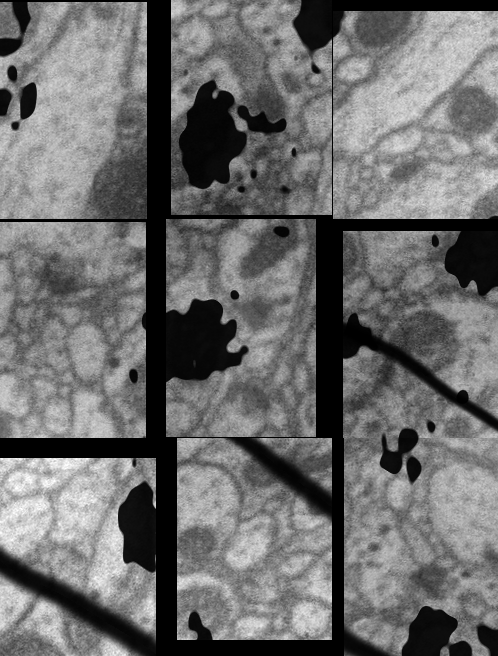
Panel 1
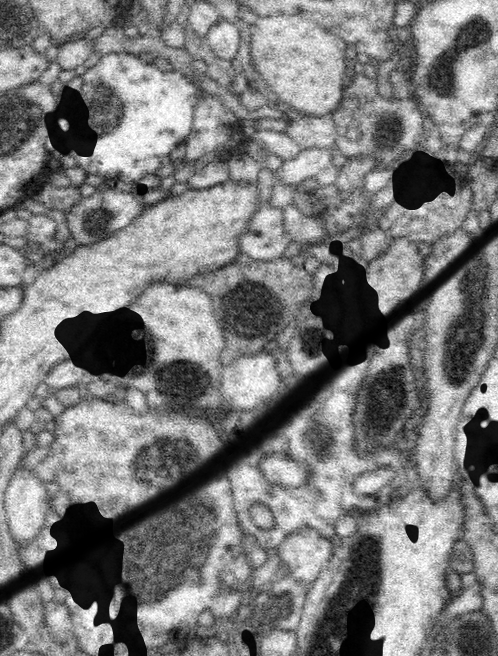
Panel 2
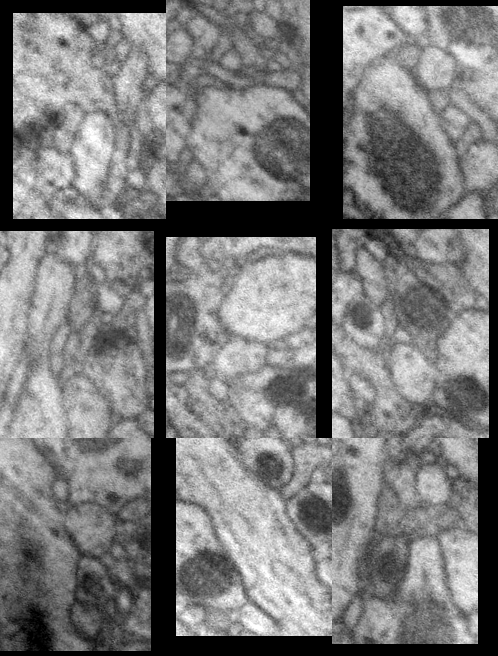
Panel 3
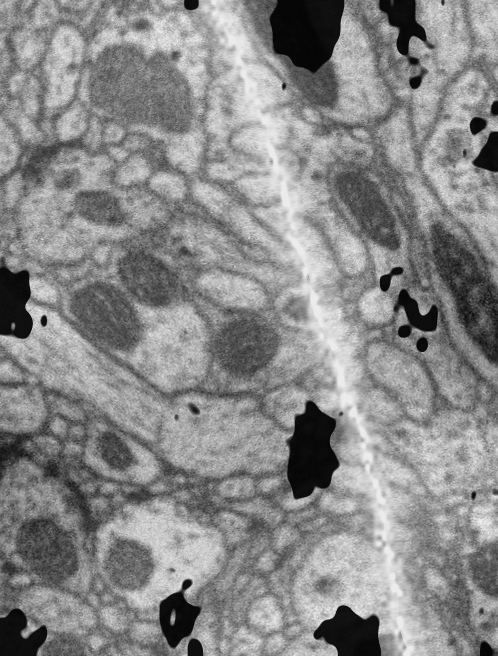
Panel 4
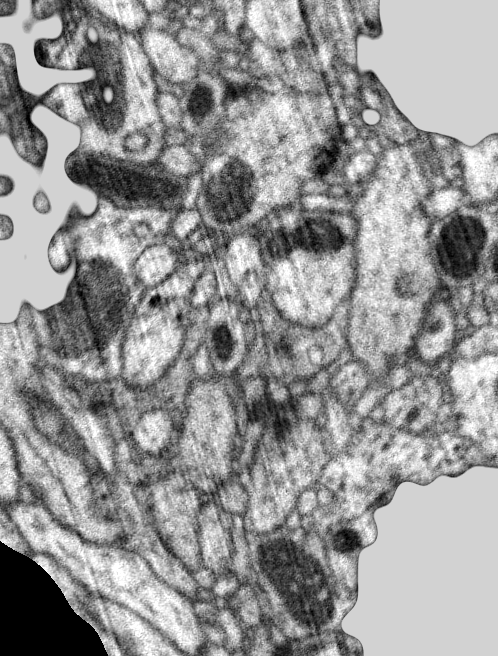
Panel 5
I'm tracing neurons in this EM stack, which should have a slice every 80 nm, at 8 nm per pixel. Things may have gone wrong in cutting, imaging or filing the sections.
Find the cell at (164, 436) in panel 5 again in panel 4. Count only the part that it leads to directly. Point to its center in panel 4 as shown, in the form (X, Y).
(375, 305)

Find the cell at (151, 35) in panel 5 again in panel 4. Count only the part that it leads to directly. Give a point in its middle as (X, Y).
(71, 120)

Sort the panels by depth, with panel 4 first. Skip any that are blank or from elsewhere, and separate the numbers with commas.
4, 2, 3, 1, 5

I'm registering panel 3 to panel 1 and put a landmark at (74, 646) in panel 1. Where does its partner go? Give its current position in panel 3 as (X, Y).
(381, 582)

